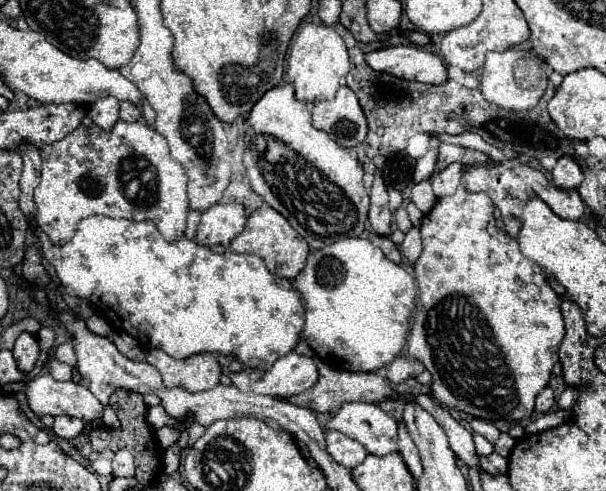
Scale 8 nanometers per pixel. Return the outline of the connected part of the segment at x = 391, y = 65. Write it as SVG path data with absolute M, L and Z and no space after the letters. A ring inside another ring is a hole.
M396 45L366 55L366 63L374 71L386 71L402 79L440 85L448 79L448 67L434 53L412 45Z

